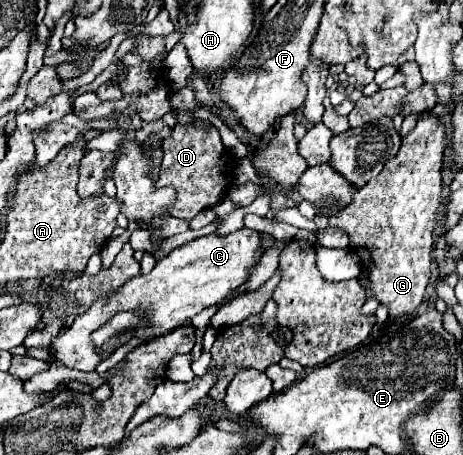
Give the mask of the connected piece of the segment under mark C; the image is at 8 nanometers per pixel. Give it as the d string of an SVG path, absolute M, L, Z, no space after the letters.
M241 228L227 236L217 236L217 234L201 236L197 240L191 240L171 250L165 258L161 258L155 264L151 274L141 274L141 276L135 276L133 280L127 280L117 292L111 292L105 300L97 300L85 314L77 316L73 326L53 342L53 348L55 348L53 352L57 360L61 360L69 368L77 368L85 372L95 370L105 356L109 356L115 348L119 348L133 336L131 332L121 338L113 338L105 344L105 348L101 348L99 354L95 352L95 346L89 334L95 328L99 328L105 320L109 320L109 316L121 310L135 310L135 308L143 310L141 322L137 324L135 332L147 340L147 338L171 332L173 328L181 326L185 320L193 318L207 306L221 304L239 286L247 282L251 270L259 264L259 258L265 252L261 246L261 240L263 240L261 232L251 228Z

